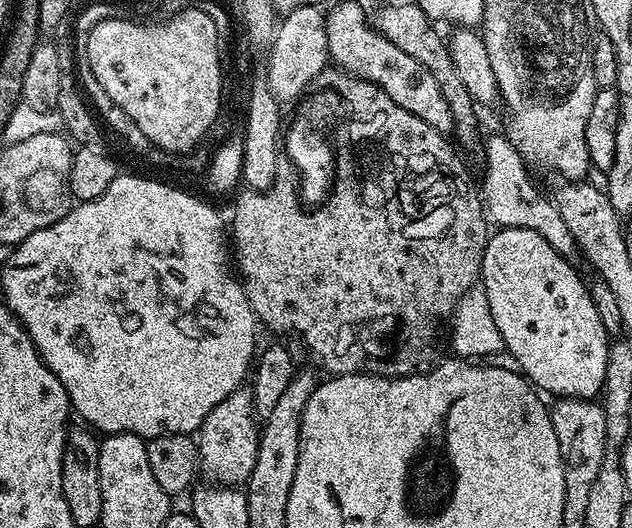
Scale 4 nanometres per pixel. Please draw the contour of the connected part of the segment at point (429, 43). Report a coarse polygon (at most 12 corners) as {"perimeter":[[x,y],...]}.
{"perimeter":[[416,2],[388,4],[374,27],[442,86],[454,140],[481,143],[477,105],[445,37]]}

